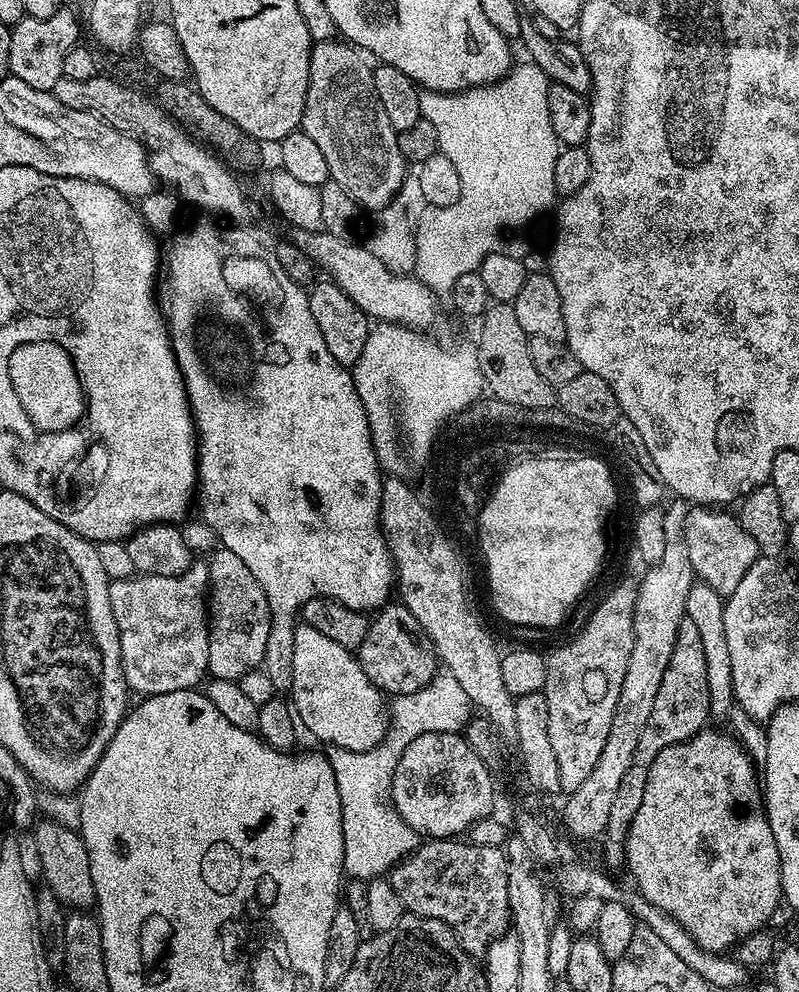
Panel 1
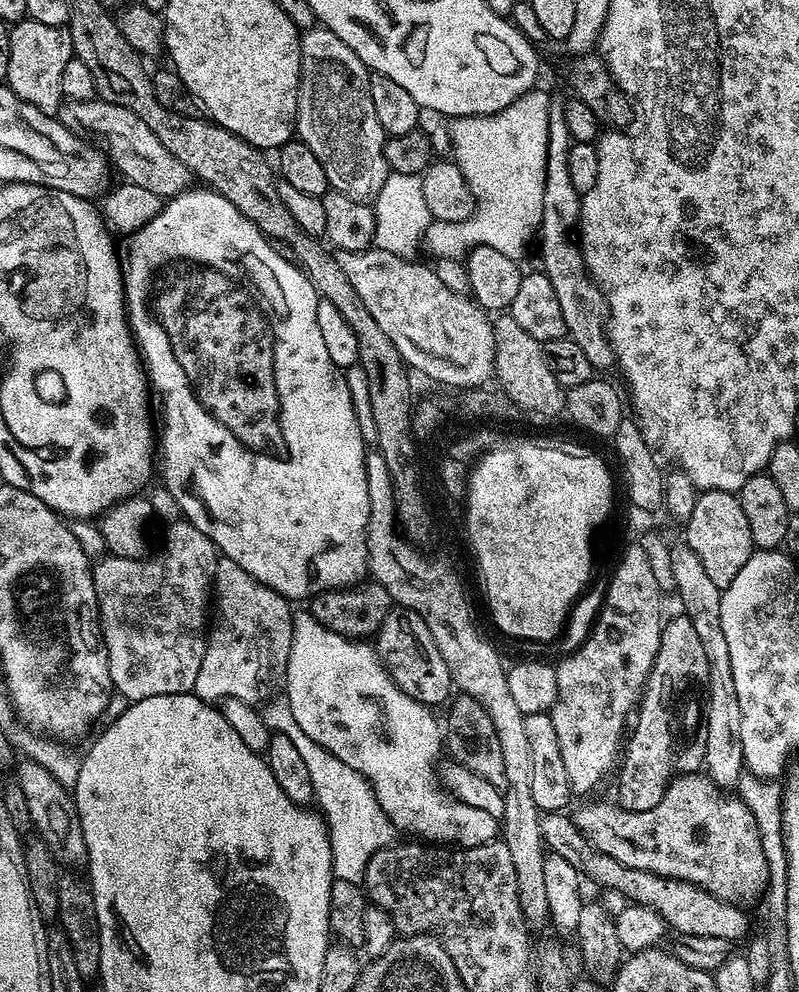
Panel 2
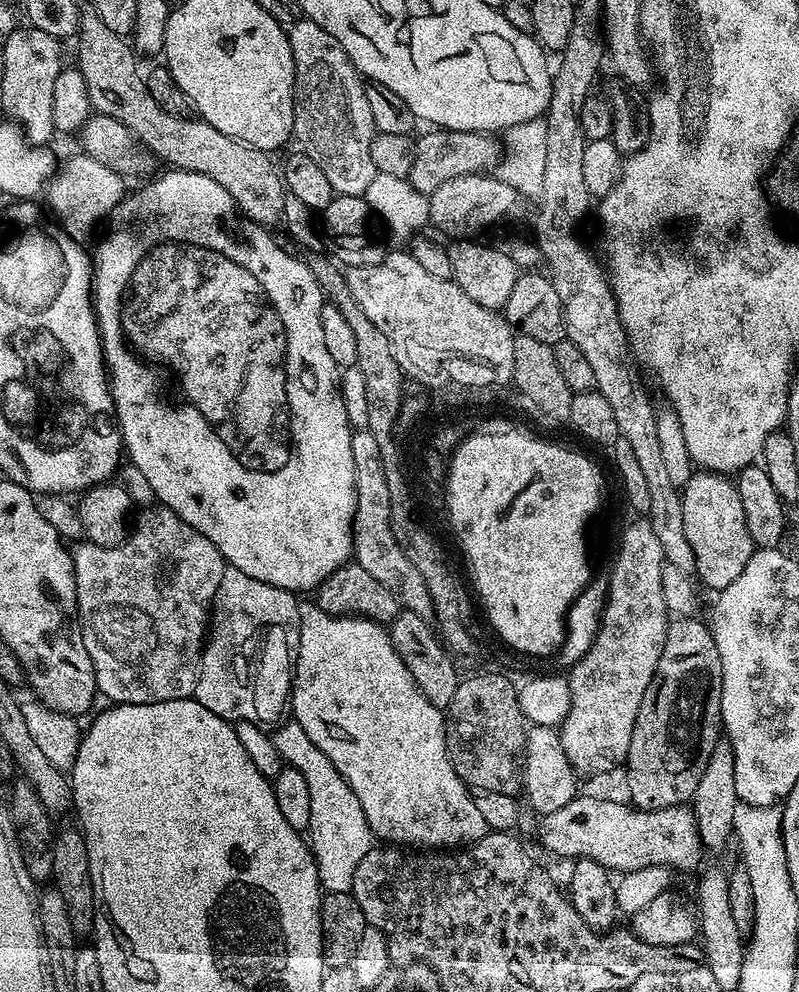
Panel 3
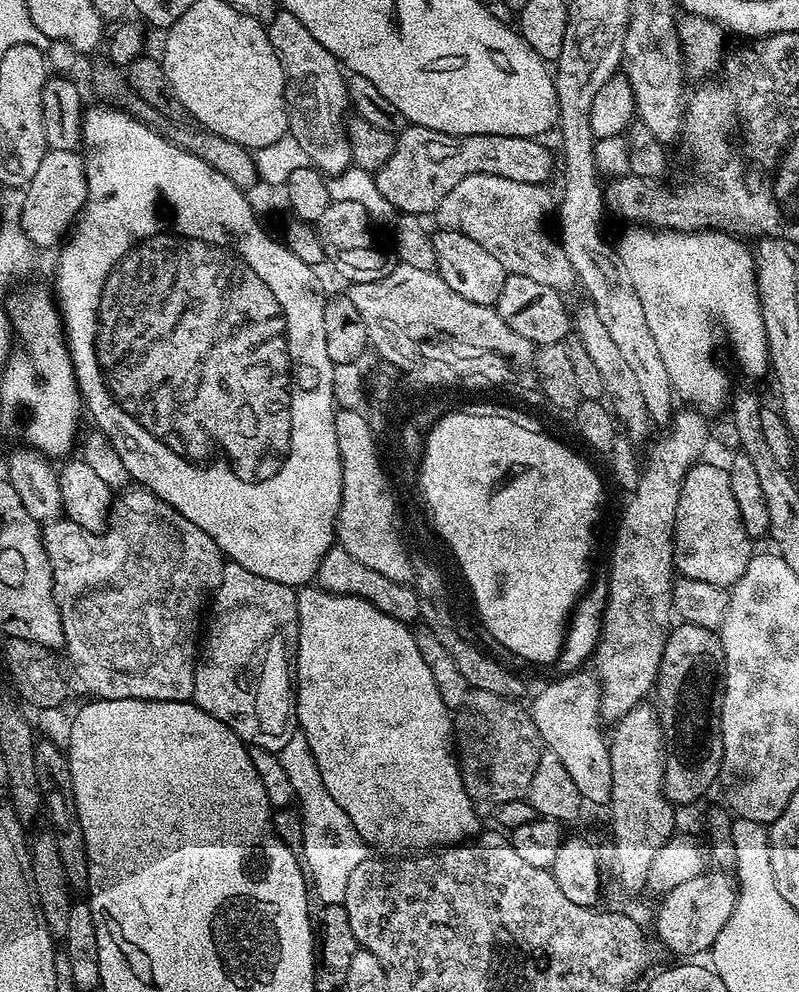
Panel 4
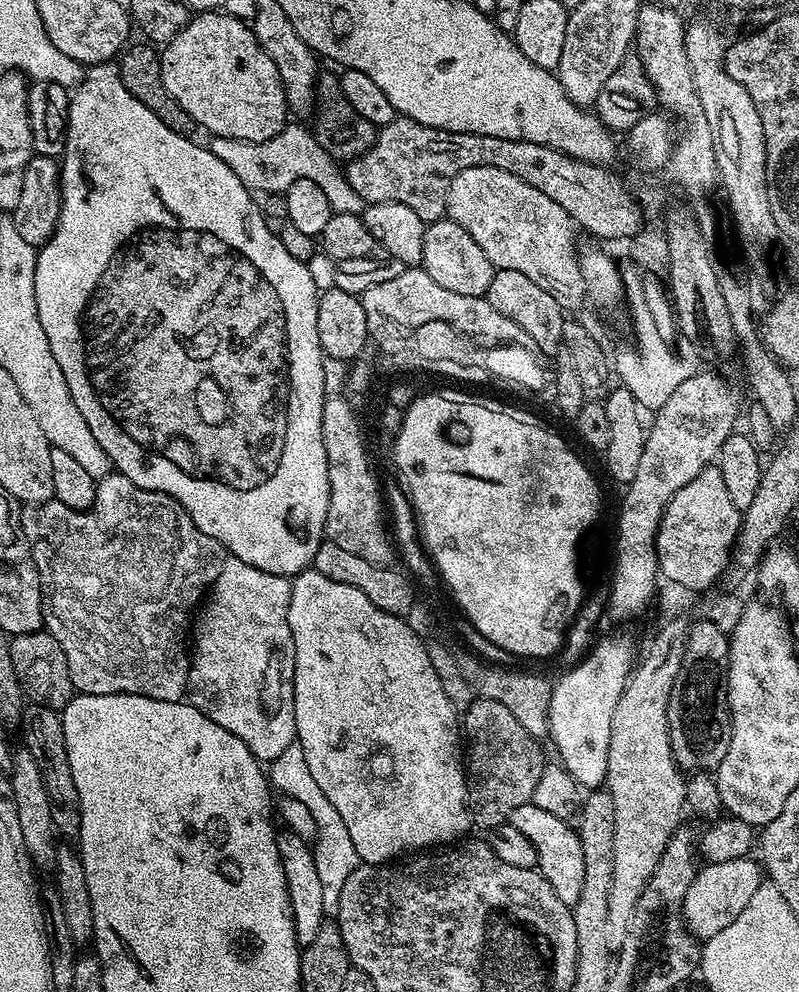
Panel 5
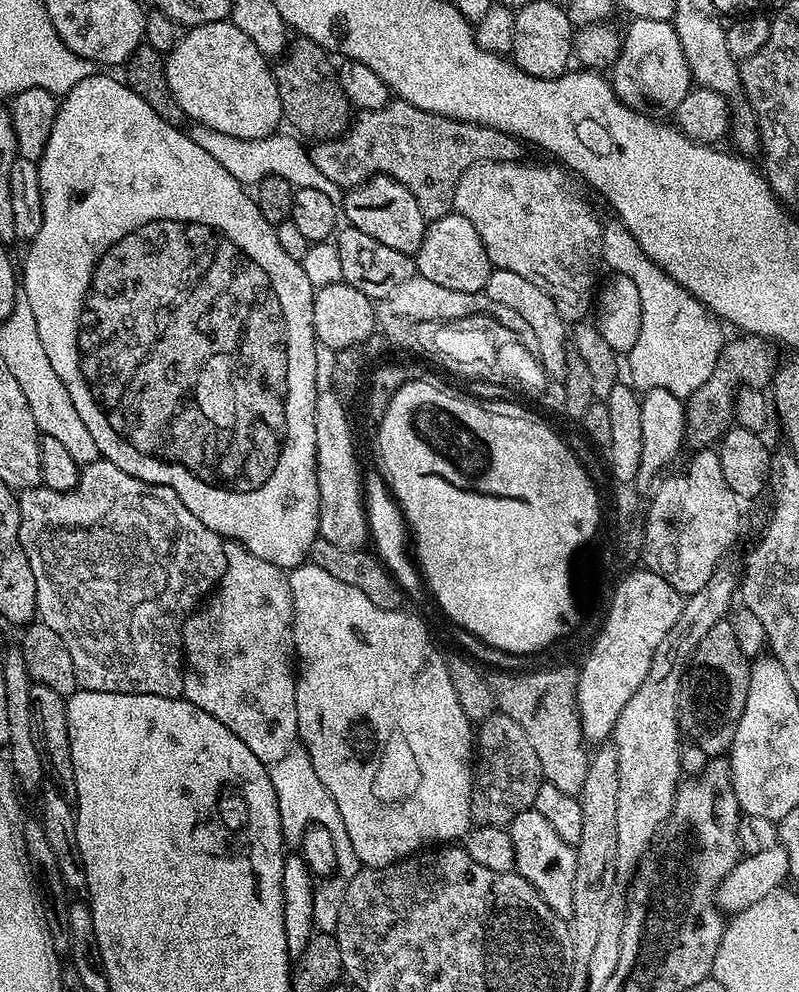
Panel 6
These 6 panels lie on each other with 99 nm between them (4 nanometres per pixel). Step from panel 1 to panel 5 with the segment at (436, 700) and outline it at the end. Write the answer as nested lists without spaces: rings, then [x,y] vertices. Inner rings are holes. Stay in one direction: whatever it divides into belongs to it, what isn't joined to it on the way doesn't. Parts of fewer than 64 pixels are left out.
[[[300,743],[286,746],[278,758],[274,758],[267,765],[266,775],[271,787],[277,793],[294,798],[314,814],[316,823],[316,838],[312,853],[314,862],[318,866],[318,878],[322,882],[322,906],[325,913],[335,914],[338,910],[338,898],[342,894],[342,886],[346,886],[346,878],[354,874],[354,870],[361,865],[358,858],[358,850],[354,850],[354,842],[350,842],[350,833],[346,831],[346,826],[342,823],[342,818],[334,806],[330,806],[330,798],[322,794],[318,782],[314,782],[310,774],[310,766],[306,766],[306,754],[302,754]]]

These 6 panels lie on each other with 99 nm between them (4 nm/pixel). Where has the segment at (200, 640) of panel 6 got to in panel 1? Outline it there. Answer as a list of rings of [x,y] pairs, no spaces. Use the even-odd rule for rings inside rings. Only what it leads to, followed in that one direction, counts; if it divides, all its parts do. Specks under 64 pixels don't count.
[[[218,548],[208,558],[207,566],[210,585],[208,672],[215,679],[237,681],[263,663],[266,641],[272,629],[272,611],[257,579],[238,555]]]

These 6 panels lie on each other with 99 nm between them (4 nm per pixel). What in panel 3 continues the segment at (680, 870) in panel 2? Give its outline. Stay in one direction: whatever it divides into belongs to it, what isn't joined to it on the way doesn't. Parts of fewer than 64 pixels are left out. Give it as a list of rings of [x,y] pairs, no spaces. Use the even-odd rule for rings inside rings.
[[[577,794],[562,810],[554,810],[554,814],[540,816],[540,844],[548,852],[556,856],[572,856],[598,862],[604,868],[616,874],[625,874],[640,867],[664,867],[671,870],[692,868],[700,860],[700,830],[696,826],[696,813],[688,806],[663,808],[657,812],[641,812],[628,806],[604,806],[599,810],[600,820],[596,817],[598,803],[594,798]]]

